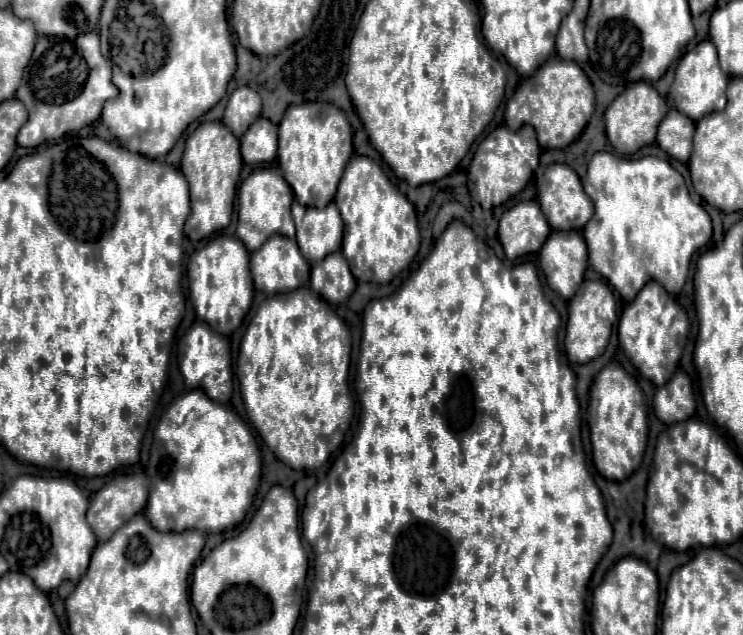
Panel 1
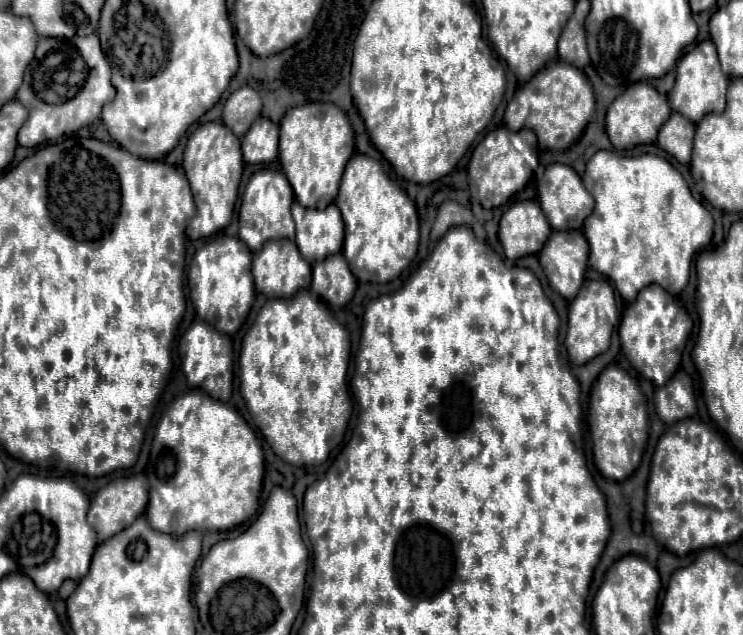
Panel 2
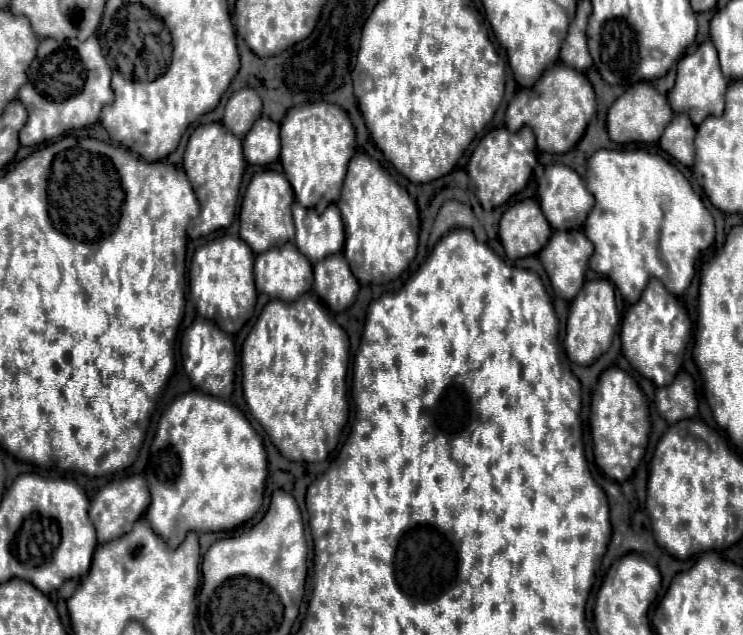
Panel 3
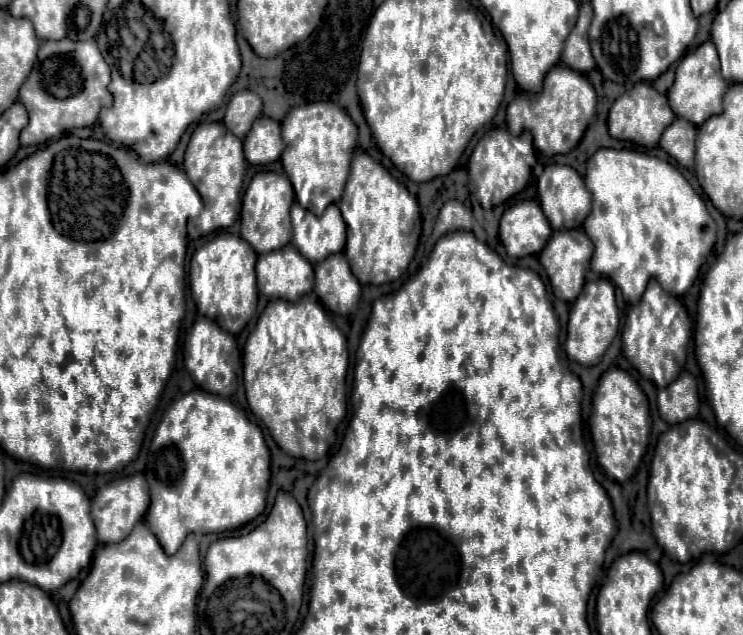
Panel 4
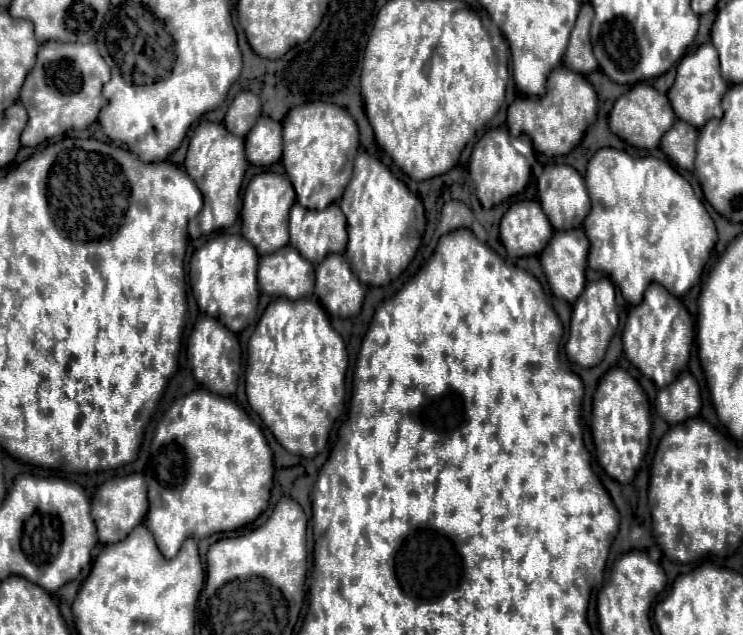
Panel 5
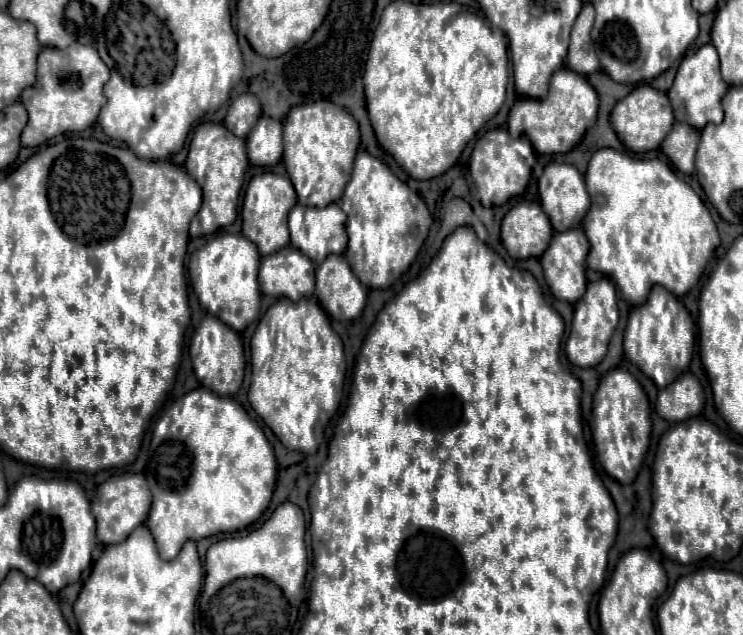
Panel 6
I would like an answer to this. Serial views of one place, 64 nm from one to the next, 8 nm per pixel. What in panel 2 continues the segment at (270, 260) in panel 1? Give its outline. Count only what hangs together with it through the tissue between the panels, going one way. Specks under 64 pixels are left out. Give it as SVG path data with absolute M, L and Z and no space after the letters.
M282 238L282 240L268 240L264 248L254 254L252 276L258 292L266 296L276 296L276 298L288 298L288 296L294 296L298 290L304 290L310 286L312 270L310 270L310 264L300 256L300 252L296 252L296 242Z

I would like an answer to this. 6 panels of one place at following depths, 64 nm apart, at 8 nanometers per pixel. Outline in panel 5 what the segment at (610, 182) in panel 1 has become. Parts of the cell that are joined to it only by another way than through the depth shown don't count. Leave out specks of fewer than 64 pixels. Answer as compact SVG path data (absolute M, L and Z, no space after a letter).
M600 148L588 162L586 188L592 198L592 210L584 220L584 230L592 244L588 266L608 274L608 278L622 290L626 302L640 304L650 282L658 282L674 296L682 296L700 280L702 268L718 238L716 226L688 180L684 180L672 164L652 156L632 156L624 150Z

